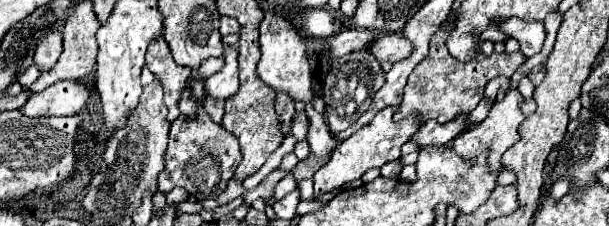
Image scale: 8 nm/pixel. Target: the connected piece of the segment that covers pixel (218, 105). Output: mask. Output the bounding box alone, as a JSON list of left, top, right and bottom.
[204,97,224,123]

